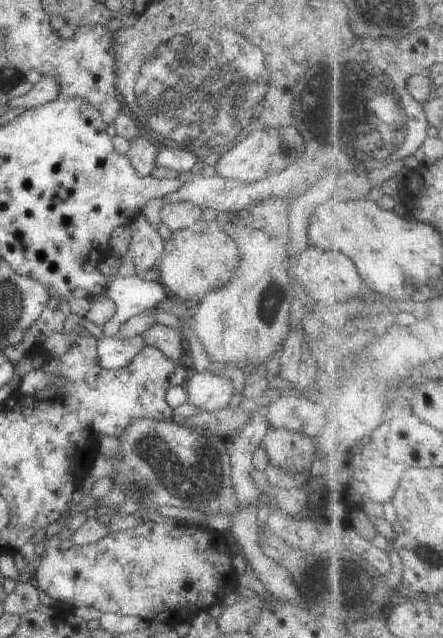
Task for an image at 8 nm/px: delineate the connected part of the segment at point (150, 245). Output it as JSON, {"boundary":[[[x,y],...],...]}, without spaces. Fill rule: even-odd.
{"boundary":[[[139,213],[127,225],[132,238],[128,247],[127,257],[136,267],[136,275],[140,278],[156,265],[164,250],[164,242],[159,232],[148,221],[146,215]]]}

